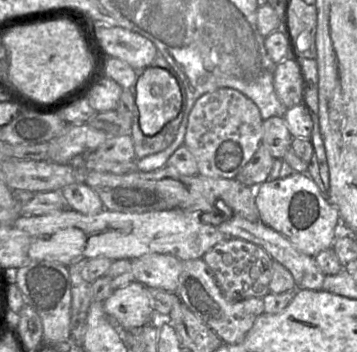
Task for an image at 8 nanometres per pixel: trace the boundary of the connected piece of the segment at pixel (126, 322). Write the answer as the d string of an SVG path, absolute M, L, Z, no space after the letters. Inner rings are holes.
M139 282L114 290L103 302L106 315L114 317L124 330L133 330L156 319L148 287Z

